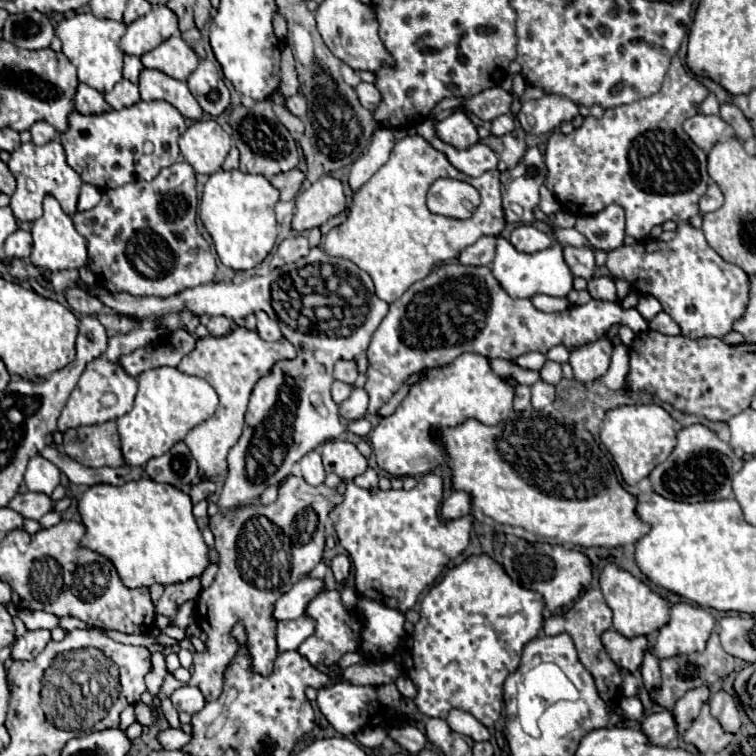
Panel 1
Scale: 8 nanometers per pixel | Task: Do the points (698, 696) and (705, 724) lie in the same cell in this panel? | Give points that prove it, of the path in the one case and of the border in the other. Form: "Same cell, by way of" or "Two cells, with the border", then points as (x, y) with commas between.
Two cells, with the border (682, 736), (691, 727), (691, 724), (693, 724), (695, 718), (699, 717), (701, 708), (706, 703), (708, 703)

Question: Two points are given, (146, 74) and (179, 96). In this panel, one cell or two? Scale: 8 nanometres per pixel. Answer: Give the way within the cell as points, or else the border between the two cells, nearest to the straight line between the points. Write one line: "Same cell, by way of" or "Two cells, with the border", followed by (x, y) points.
Same cell, by way of (180, 90)

